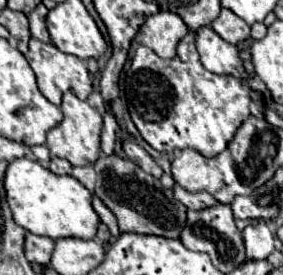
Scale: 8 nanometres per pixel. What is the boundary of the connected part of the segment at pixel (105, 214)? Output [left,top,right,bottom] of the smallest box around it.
[93,197,121,239]

